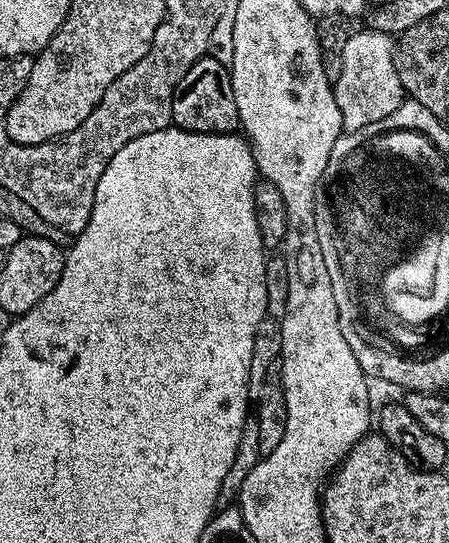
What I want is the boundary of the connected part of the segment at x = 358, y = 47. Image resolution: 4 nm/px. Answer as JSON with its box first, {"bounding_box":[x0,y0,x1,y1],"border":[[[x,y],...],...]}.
{"bounding_box":[333,28,405,132],"border":[[[364,28],[356,32],[348,33],[347,43],[339,57],[341,68],[339,74],[333,79],[335,87],[335,99],[337,108],[341,108],[341,124],[346,132],[357,132],[358,129],[368,127],[369,124],[377,124],[385,120],[387,116],[397,112],[405,101],[405,91],[399,75],[399,63],[397,61],[397,42],[390,34],[382,34],[380,30]]]}

